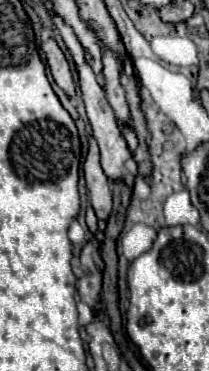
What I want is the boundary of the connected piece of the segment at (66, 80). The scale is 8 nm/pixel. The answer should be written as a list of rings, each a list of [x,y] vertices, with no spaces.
[[[46,40],[42,44],[42,50],[46,52],[46,58],[48,58],[48,66],[50,66],[50,72],[56,80],[56,84],[68,94],[68,96],[74,96],[76,94],[76,84],[74,84],[74,78],[72,78],[72,72],[70,72],[70,64],[64,56],[64,52],[60,50],[60,46],[56,44],[56,40]]]

